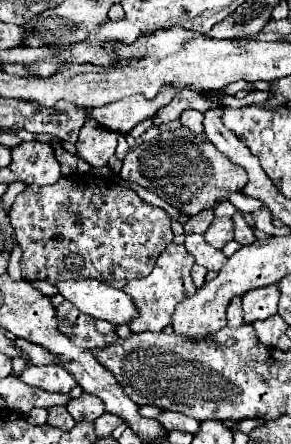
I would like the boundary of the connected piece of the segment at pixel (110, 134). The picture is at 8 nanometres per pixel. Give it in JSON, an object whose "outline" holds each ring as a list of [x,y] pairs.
{"outline":[[[87,110],[85,124],[83,124],[83,128],[81,128],[79,142],[77,142],[77,152],[79,152],[79,156],[85,158],[91,166],[103,168],[103,166],[107,166],[107,160],[115,154],[117,138],[119,138],[119,136],[121,136],[119,130],[101,128],[101,126],[91,118],[91,110]]]}

